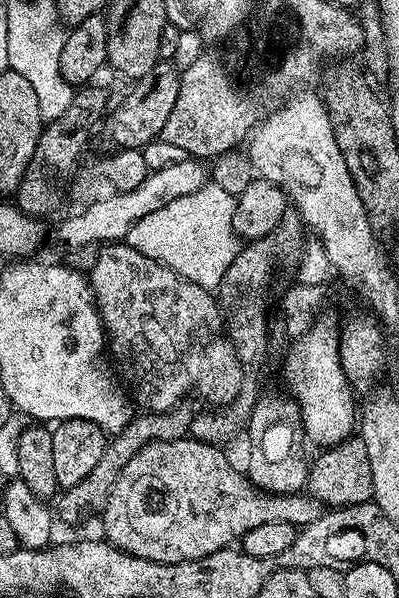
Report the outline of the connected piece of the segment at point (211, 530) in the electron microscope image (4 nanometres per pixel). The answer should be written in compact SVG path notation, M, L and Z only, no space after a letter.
M186 438L171 442L151 442L123 466L119 478L109 488L109 497L99 521L105 527L104 539L119 551L160 564L182 564L188 560L207 558L219 550L240 541L247 530L263 526L263 522L287 522L303 529L327 511L314 496L304 491L275 496L255 488L248 475L243 474L224 456L220 447Z

